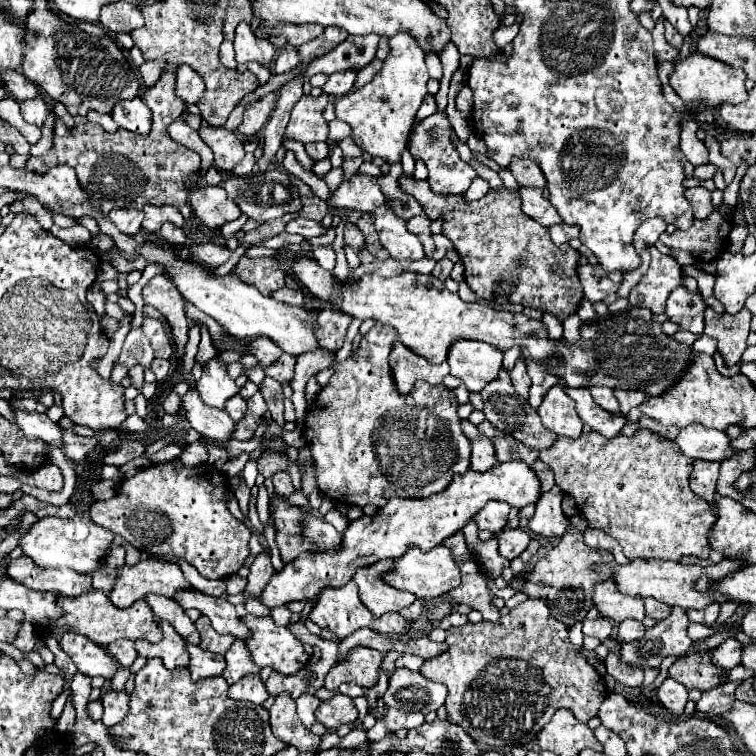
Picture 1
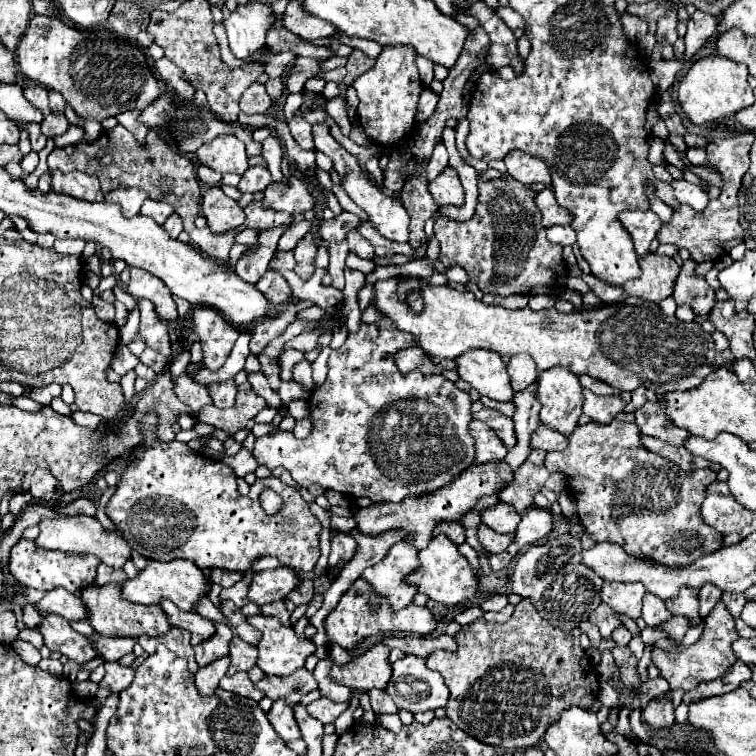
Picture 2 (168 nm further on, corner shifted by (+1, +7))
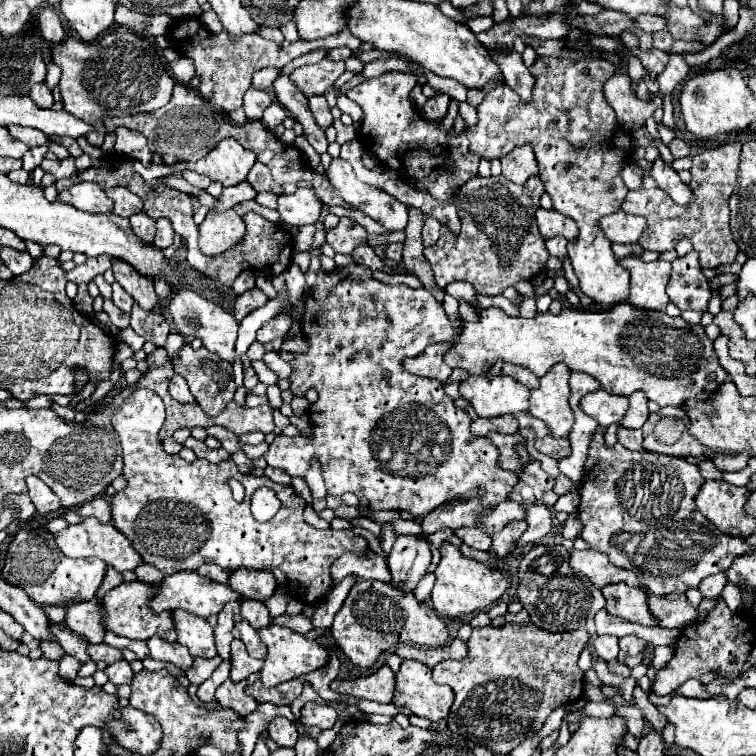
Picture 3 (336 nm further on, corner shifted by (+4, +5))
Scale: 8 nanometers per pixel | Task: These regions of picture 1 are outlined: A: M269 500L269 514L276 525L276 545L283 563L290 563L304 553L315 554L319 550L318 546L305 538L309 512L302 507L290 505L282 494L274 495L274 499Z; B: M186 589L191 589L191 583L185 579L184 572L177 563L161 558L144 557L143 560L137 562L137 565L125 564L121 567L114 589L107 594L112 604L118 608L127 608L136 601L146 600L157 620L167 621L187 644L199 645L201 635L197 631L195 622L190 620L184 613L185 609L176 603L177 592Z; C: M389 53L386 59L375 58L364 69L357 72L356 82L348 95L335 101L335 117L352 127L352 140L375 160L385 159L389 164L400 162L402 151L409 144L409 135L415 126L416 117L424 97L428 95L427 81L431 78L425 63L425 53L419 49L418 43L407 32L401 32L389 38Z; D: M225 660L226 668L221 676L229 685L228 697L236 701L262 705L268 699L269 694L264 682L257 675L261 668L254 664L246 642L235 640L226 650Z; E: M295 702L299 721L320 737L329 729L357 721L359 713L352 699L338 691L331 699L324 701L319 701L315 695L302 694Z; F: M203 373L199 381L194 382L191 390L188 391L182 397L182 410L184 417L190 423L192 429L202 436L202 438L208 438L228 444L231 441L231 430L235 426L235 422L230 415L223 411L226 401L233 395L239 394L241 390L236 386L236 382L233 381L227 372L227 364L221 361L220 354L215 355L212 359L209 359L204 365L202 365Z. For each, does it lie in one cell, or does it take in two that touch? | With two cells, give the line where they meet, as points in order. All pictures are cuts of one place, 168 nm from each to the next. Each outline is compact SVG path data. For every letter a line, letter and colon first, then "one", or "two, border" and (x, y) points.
A: one
B: two, border (145, 599), (150, 593), (162, 594), (175, 599)
C: two, border (383, 60), (378, 70), (366, 84), (351, 91)
D: two, border (256, 675), (252, 673), (245, 674), (229, 686)
E: two, border (321, 701), (315, 709), (314, 715), (327, 730)
F: two, border (193, 386), (203, 401), (222, 410)

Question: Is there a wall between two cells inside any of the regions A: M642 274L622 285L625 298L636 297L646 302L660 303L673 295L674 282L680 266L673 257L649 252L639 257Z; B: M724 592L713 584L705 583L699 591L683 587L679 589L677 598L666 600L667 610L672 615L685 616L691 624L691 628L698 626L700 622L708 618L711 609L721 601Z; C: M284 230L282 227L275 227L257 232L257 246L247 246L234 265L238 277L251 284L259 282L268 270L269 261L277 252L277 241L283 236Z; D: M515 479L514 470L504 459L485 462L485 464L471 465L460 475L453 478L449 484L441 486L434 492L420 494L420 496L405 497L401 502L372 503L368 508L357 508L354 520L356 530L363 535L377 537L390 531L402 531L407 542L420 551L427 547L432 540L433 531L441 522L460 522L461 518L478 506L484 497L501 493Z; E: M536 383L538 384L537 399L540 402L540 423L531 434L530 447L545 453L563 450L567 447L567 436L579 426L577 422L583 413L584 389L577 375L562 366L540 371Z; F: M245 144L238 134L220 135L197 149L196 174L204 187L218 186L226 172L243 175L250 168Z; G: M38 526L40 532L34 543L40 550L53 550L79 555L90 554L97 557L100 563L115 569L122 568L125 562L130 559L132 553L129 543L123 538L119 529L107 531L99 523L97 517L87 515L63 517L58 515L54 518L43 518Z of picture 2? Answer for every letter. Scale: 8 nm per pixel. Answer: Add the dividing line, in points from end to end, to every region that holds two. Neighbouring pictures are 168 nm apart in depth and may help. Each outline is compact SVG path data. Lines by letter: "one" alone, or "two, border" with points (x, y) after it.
A: one
B: two, border (698, 591), (697, 613), (702, 619)
C: one
D: one
E: two, border (540, 423), (542, 422), (549, 427), (557, 429), (566, 437)
F: two, border (198, 164), (207, 165), (221, 175)
G: one

